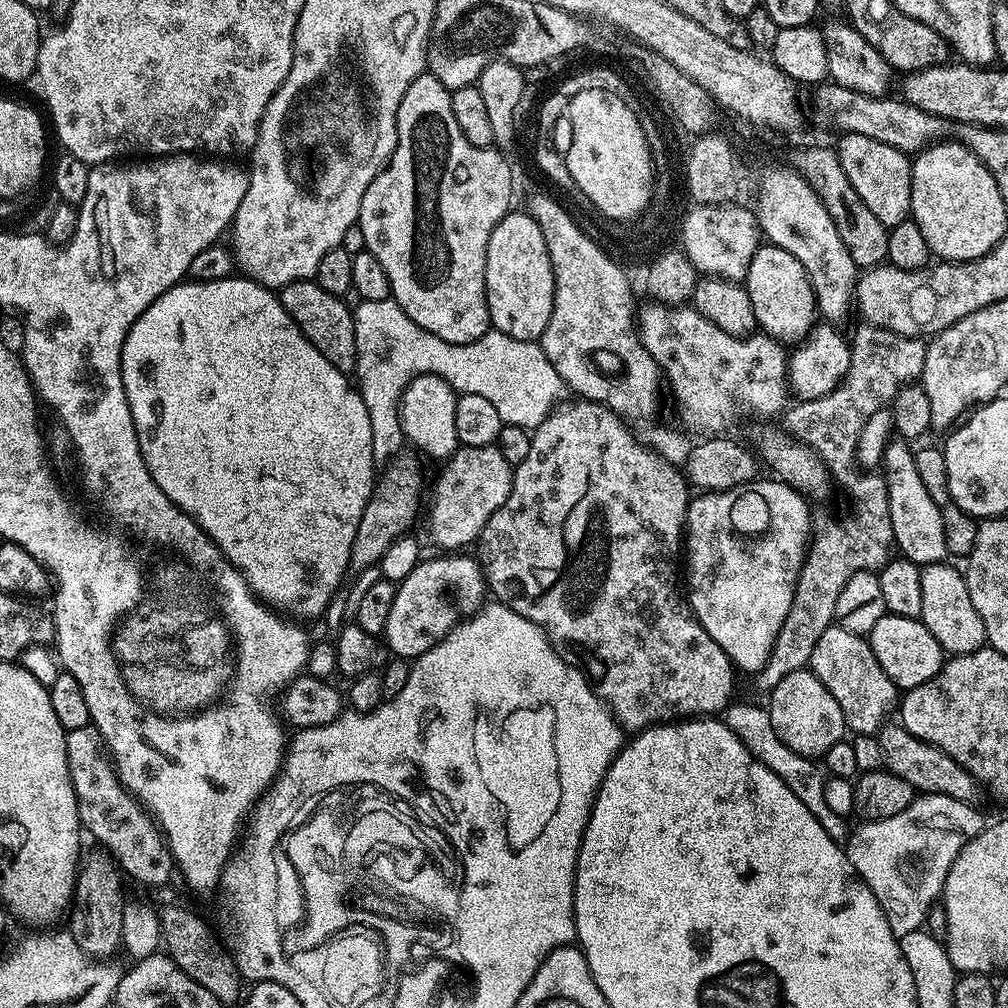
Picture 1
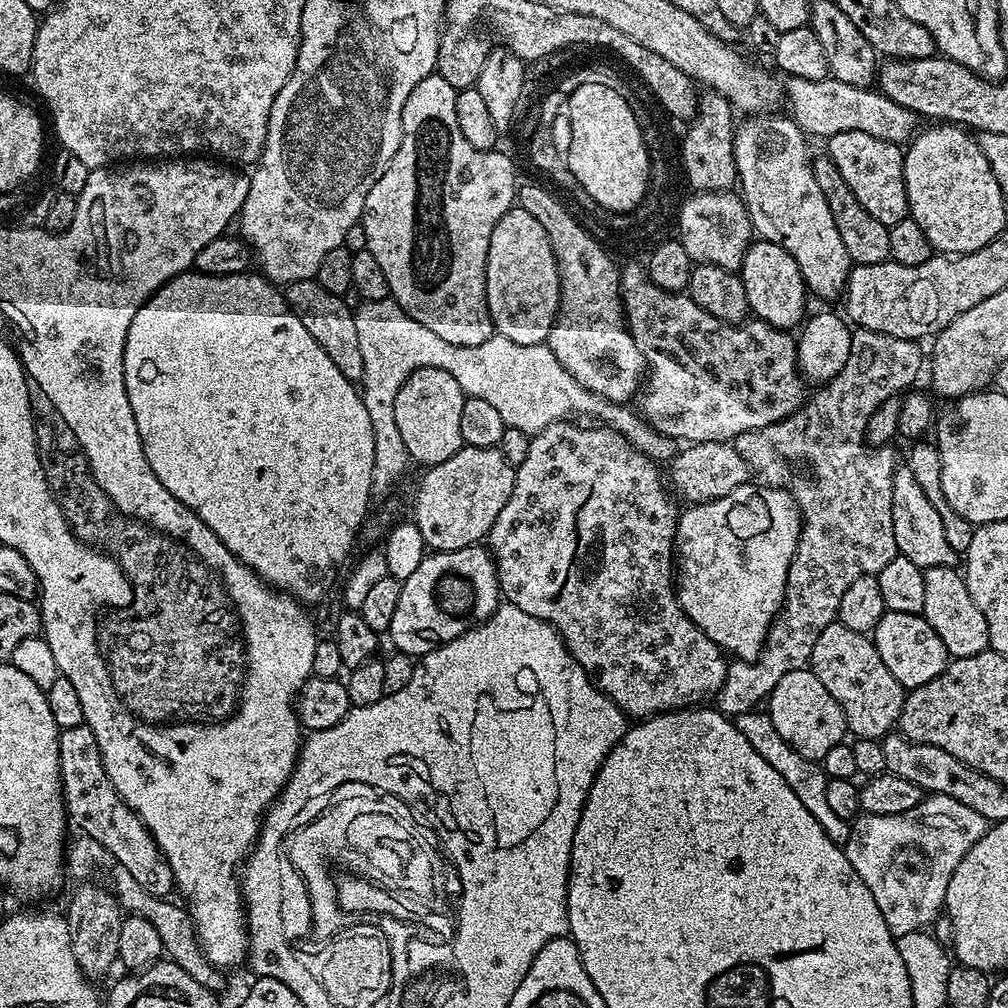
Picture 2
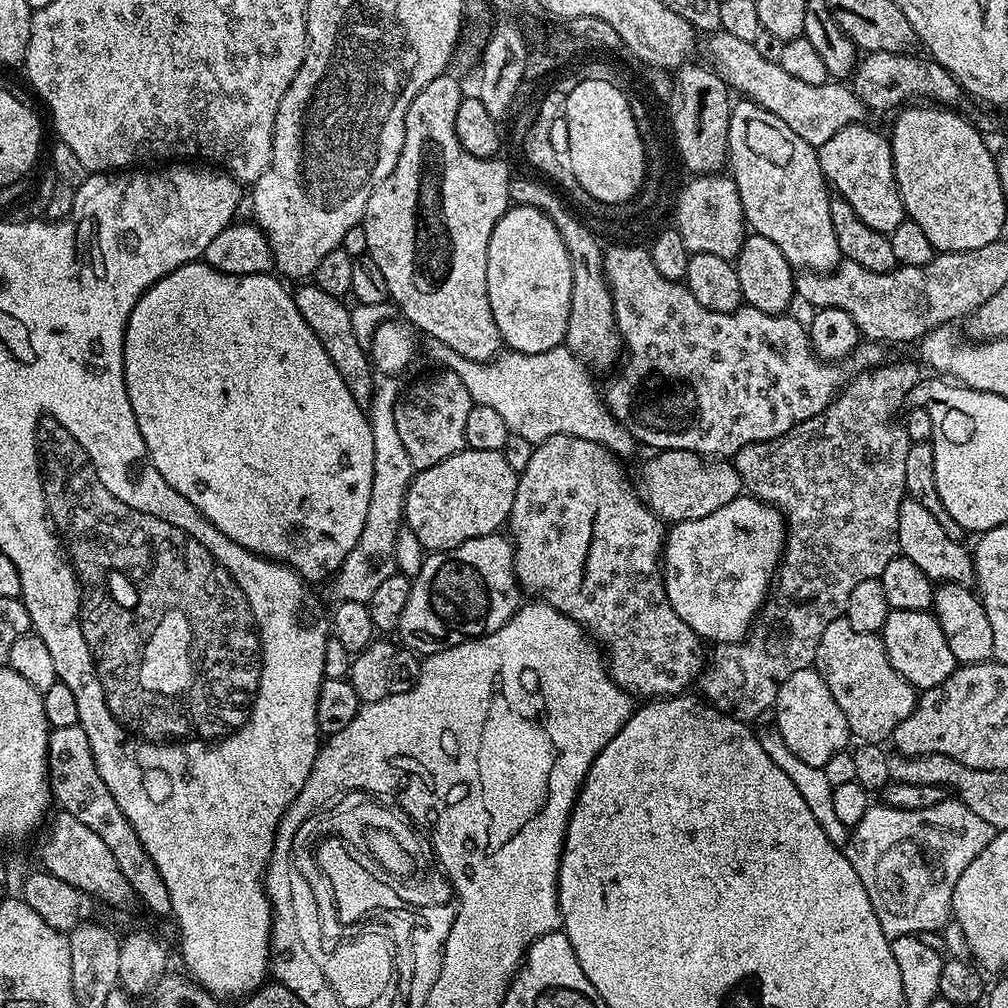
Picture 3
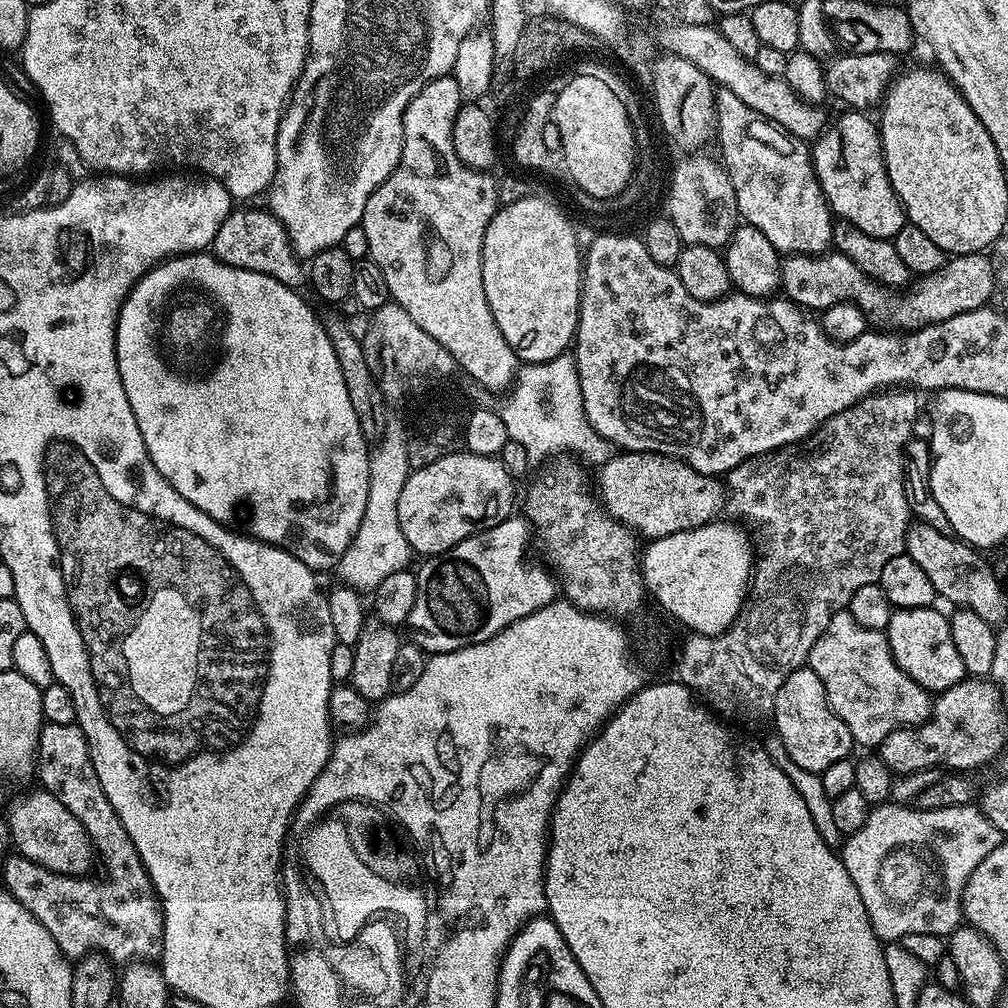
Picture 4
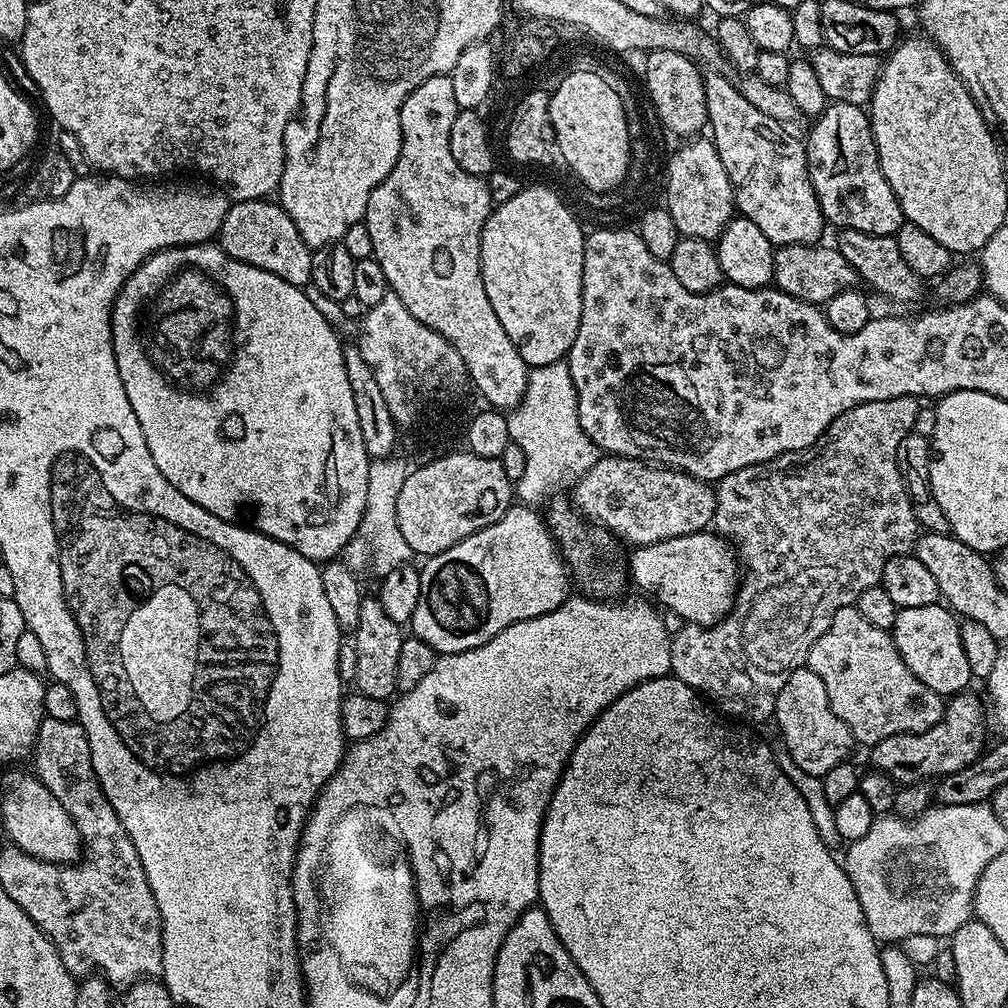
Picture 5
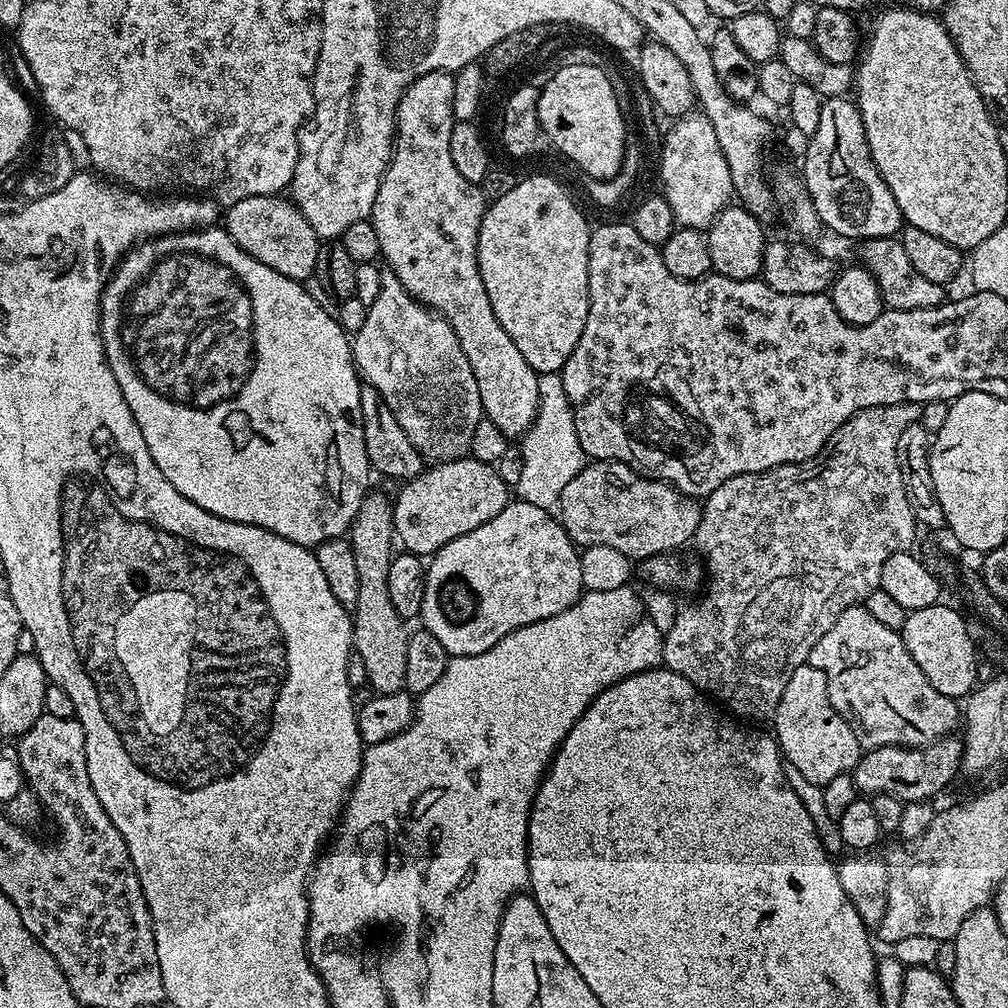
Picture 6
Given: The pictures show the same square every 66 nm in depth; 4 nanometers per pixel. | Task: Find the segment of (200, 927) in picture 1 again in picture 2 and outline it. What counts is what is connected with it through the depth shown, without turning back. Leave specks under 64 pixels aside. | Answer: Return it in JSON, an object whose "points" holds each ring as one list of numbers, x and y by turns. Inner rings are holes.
{"points":[[115,863,112,868,107,883,121,909,125,913,144,916,148,919,150,924,154,926,154,930,158,930,158,938,162,938,164,956,178,966,182,966,182,970,186,970,186,974,190,974,190,978,194,978,194,982,202,982,202,986,206,986,211,992,223,993,225,973,221,969,215,968,205,958,204,950,200,947,200,939,196,936,196,924,192,921,192,915,188,913,187,907,180,902,171,904,173,901,168,898,152,896,135,880,134,874,130,874,130,870,121,864]]}

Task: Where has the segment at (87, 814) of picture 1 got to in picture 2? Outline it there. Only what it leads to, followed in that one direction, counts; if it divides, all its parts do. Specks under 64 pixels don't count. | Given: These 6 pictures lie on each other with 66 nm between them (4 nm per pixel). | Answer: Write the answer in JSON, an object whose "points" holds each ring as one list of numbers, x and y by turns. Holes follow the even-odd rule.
{"points":[[83,723,65,728,58,742,60,778,64,781,66,807,74,824,86,836,92,836,109,852,111,859,130,870,135,880,152,896,168,898,173,895,172,868,150,830,140,820,140,815,114,790,104,769,104,759,94,738,94,730]]}

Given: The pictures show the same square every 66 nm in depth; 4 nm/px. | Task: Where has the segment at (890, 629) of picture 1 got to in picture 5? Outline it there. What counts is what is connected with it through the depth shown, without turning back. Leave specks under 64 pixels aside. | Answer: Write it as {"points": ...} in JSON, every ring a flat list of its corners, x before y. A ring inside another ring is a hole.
{"points":[[943,603,930,606,910,606,899,609,894,618,894,626,890,635,902,662,930,690,939,696,951,698,967,689,974,677,966,658,960,637,961,623]]}

